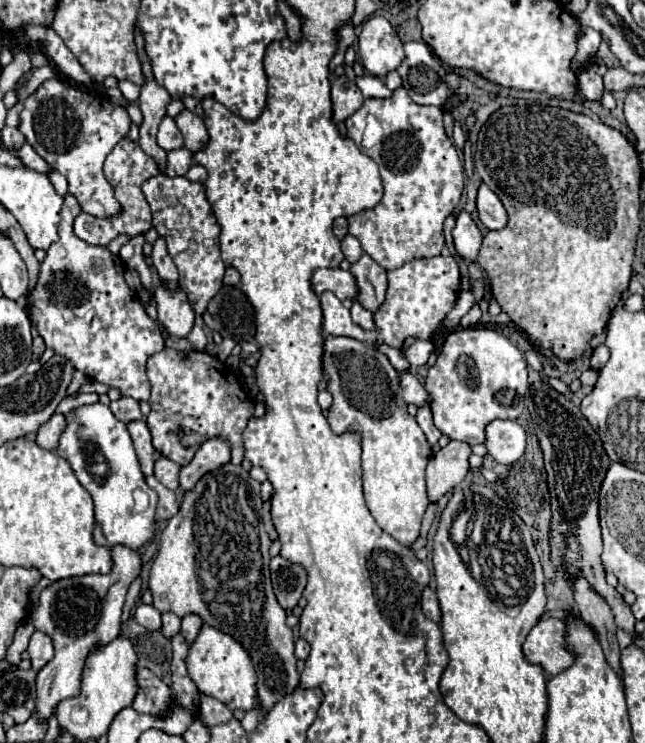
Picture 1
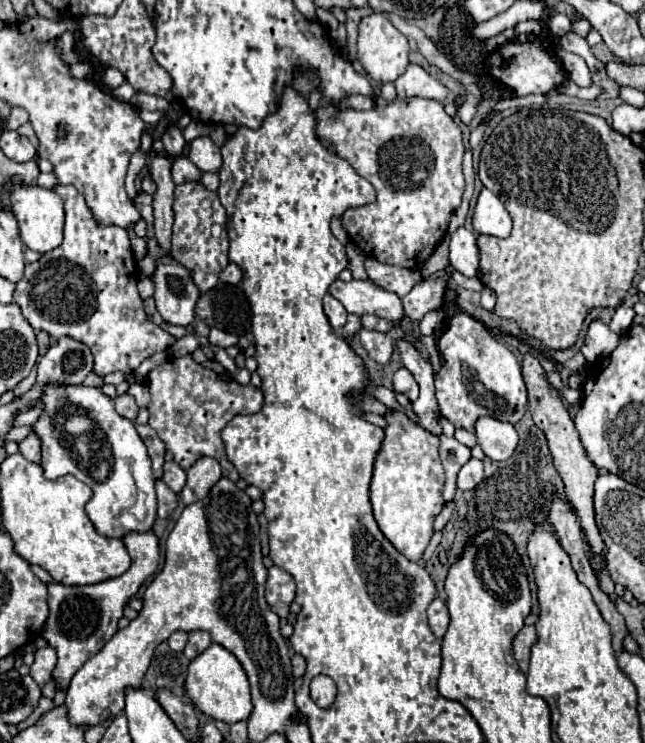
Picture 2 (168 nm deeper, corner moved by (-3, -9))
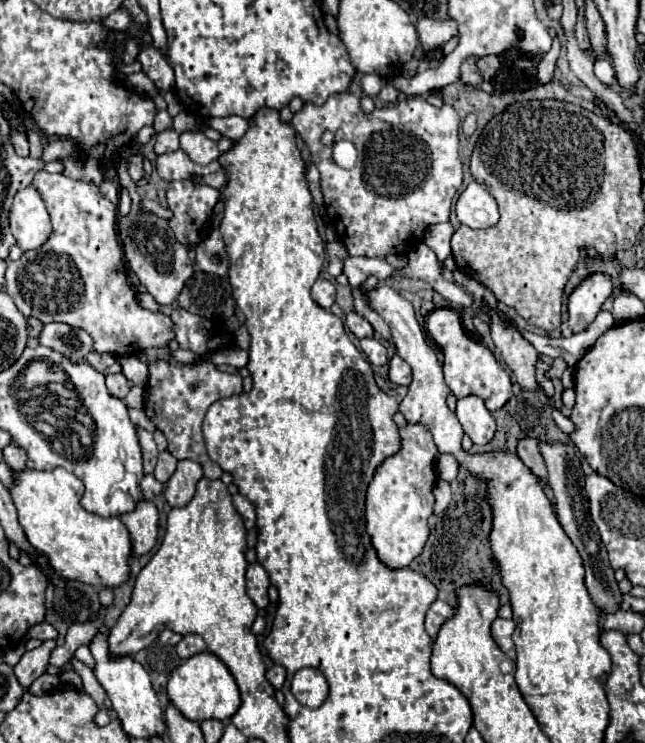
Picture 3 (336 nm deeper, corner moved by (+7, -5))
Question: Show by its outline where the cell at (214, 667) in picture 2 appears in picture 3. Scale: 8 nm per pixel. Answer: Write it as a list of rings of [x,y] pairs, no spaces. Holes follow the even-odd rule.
[[[208,650],[194,654],[172,672],[168,680],[168,698],[188,720],[194,722],[202,722],[208,718],[226,722],[236,714],[236,710],[242,704],[240,690],[236,686],[234,676],[226,668],[226,664]]]

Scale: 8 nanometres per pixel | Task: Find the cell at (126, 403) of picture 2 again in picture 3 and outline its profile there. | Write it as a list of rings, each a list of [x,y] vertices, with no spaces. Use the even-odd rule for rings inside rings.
[[[110,374],[110,376],[106,376],[106,388],[114,398],[122,400],[122,398],[126,398],[126,394],[130,390],[130,384],[122,374]]]

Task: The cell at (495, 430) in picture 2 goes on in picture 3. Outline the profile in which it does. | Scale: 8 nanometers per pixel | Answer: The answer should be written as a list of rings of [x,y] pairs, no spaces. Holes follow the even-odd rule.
[[[462,398],[456,404],[456,418],[460,420],[464,432],[472,438],[474,444],[488,444],[496,434],[496,422],[494,416],[486,410],[484,402],[480,398]]]

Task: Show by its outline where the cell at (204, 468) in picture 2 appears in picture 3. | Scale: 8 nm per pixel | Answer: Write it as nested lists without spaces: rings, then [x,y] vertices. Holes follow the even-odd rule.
[[[180,460],[176,472],[166,482],[164,496],[166,496],[168,504],[170,506],[186,506],[192,500],[200,478],[202,478],[202,466],[198,462]]]

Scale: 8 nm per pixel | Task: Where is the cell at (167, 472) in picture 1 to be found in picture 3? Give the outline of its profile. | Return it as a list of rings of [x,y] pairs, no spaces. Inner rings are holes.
[[[160,452],[158,454],[158,464],[156,464],[156,470],[154,470],[154,476],[156,476],[156,480],[158,482],[162,482],[162,484],[166,484],[168,482],[168,478],[174,474],[174,470],[176,470],[176,458],[172,458],[172,454],[168,454],[168,452]]]

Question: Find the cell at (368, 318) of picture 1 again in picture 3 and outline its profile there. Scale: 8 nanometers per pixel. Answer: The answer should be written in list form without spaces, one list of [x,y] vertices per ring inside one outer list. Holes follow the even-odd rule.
[[[362,338],[360,348],[362,348],[362,352],[366,354],[366,358],[368,358],[368,362],[372,366],[382,366],[382,364],[388,362],[388,352],[386,352],[386,348],[384,348],[384,344],[380,340]]]

